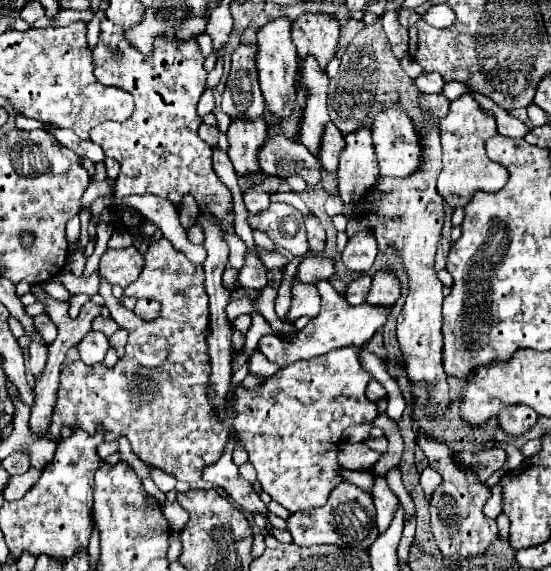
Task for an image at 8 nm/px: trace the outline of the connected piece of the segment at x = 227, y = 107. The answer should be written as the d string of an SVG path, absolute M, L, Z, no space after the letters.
M240 43L232 53L232 67L222 93L222 111L228 117L260 117L264 99L258 87L256 45Z

